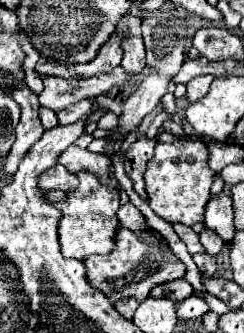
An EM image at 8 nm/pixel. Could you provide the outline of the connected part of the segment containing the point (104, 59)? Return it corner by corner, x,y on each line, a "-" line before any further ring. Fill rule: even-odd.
117,31
113,33
113,37
99,49
97,57
85,65
75,65
75,71
77,75
83,75
83,77
91,77
91,75
97,75
97,73
105,73
113,67
117,67
123,59
123,47
121,47
121,39
123,39
123,31

